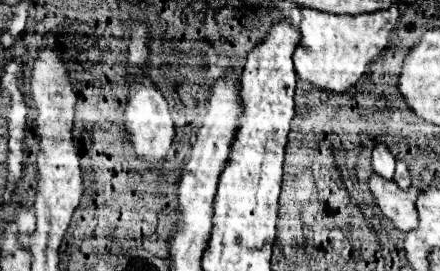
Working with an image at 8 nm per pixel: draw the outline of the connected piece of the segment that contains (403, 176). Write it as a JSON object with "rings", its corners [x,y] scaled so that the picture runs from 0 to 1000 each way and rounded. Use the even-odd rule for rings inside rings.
{"rings":[[[900,594],[895,668],[900,668],[900,675],[914,690],[914,697],[927,697],[927,690],[932,690],[932,631],[927,631],[923,601],[914,601],[914,594]]]}

